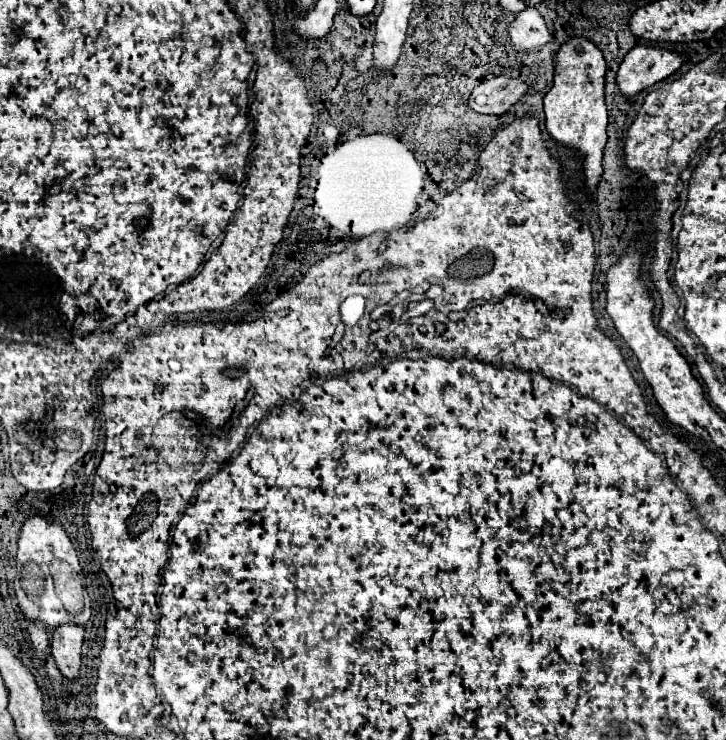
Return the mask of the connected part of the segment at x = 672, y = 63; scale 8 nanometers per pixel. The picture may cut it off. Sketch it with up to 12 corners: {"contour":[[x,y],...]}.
{"contour":[[636,45],[616,81],[624,97],[676,73],[688,55]]}

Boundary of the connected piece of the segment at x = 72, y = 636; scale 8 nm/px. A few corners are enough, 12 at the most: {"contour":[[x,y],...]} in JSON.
{"contour":[[58,625],[52,657],[68,679],[80,671],[82,625]]}

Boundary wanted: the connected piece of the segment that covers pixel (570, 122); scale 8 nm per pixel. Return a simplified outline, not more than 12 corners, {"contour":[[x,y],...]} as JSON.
{"contour":[[568,39],[544,97],[546,129],[584,155],[588,189],[602,175],[602,51]]}

